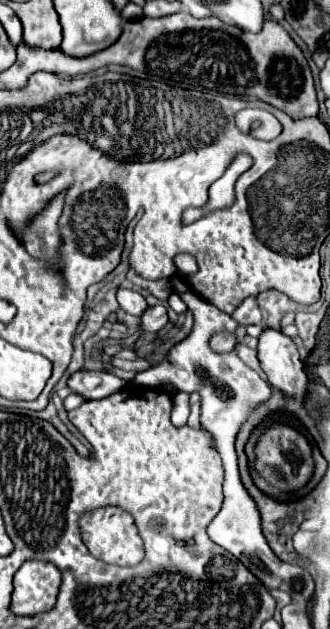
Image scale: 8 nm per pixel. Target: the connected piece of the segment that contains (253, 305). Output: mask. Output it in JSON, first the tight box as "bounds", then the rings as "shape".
{"bounds":[232,296,262,326],"shape":[[[248,296],[234,312],[232,318],[240,324],[240,326],[250,326],[250,324],[260,324],[262,316],[260,316],[260,306],[256,296]]]}

